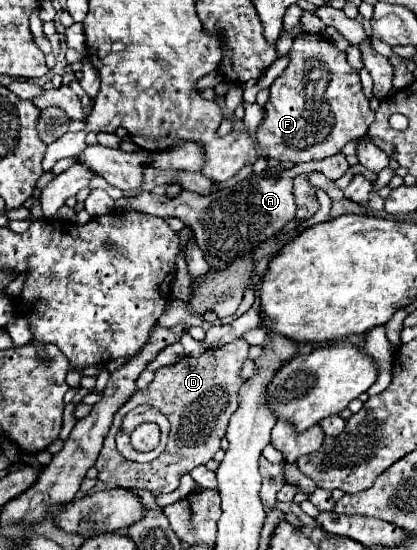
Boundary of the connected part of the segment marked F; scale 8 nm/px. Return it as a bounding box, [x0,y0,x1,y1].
[257,32,375,162]

